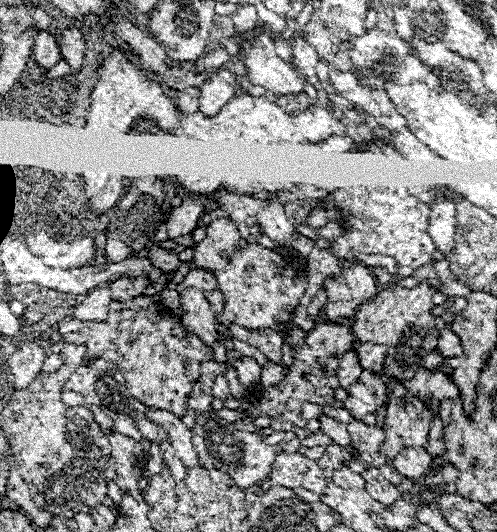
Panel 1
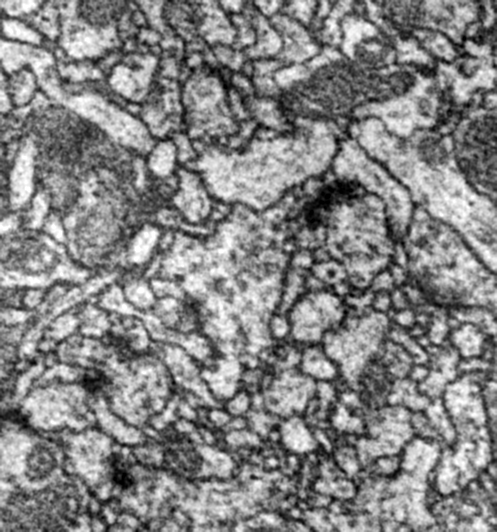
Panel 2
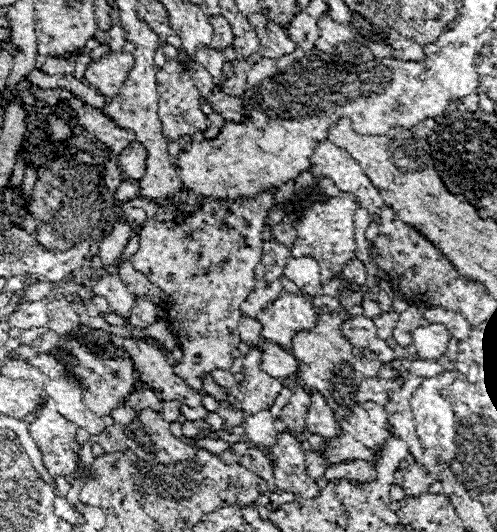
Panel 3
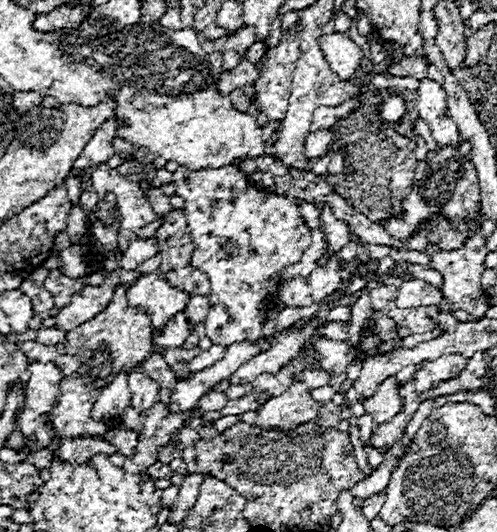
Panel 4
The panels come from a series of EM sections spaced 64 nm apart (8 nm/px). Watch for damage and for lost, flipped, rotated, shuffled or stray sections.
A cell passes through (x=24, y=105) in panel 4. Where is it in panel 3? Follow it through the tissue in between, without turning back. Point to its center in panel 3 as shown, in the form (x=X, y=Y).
(x=423, y=130)

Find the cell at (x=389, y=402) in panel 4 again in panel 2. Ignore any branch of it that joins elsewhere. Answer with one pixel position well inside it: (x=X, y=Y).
(x=89, y=454)

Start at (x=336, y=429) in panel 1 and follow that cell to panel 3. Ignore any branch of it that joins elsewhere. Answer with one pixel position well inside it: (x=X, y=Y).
(x=260, y=431)

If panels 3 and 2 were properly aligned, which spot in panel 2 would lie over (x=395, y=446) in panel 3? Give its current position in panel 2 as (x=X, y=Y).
(x=427, y=446)

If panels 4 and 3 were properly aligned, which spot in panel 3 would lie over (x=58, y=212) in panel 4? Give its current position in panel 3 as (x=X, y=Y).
(x=387, y=242)

